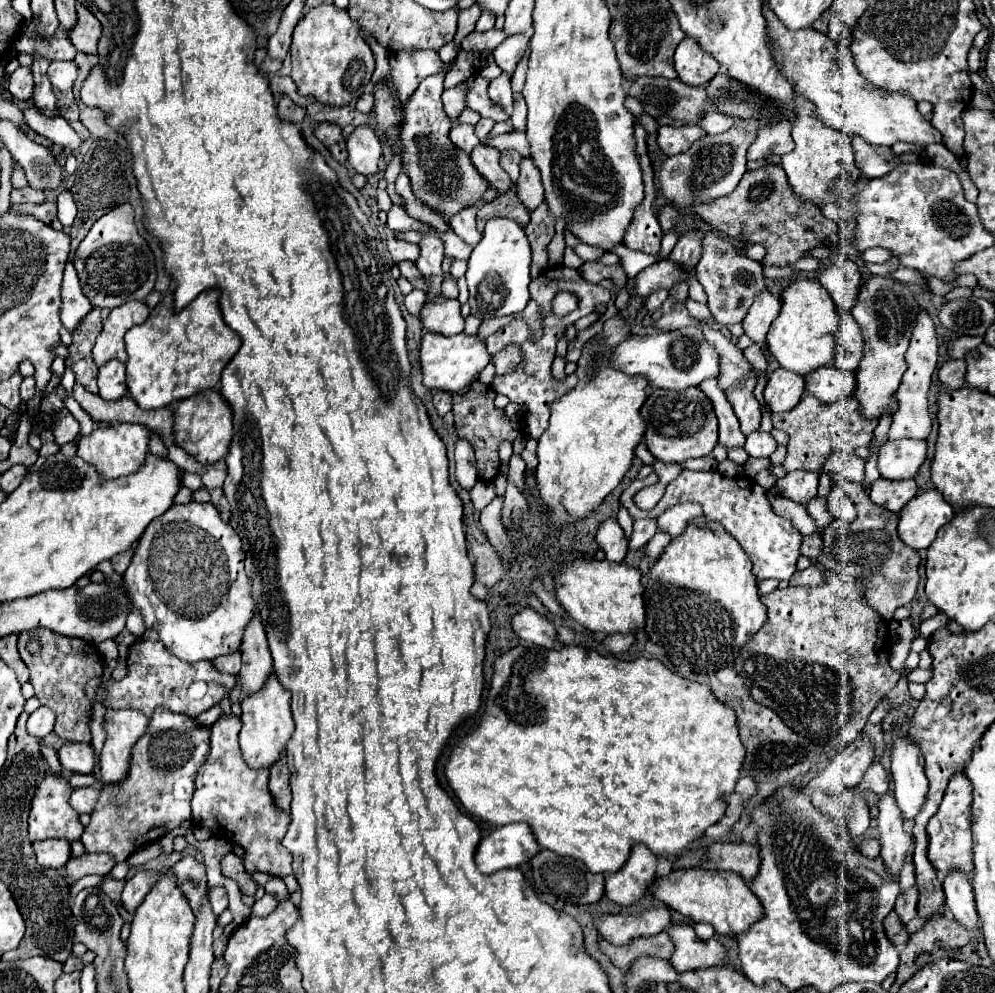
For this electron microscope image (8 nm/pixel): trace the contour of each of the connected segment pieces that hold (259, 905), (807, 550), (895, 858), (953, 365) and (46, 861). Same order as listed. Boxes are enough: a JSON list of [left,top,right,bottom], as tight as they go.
[[252,894,278,916],[802,534,822,570],[876,792,912,876],[938,360,966,390],[34,838,72,870]]

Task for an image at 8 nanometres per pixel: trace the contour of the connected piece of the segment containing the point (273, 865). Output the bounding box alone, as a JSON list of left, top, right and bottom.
[192,716,292,876]

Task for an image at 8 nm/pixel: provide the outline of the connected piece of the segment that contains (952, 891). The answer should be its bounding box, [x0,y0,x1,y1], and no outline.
[942,872,978,930]

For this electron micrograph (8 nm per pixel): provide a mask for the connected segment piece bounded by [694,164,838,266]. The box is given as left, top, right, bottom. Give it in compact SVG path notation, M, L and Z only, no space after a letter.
M772 164L760 170L746 172L732 194L702 202L694 208L694 212L704 222L712 224L714 228L726 232L740 242L764 244L768 252L764 266L788 266L802 258L806 250L820 246L826 236L838 232L836 222L824 218L818 206L814 206L812 202L802 202L794 194L786 180L786 172L782 172L782 166Z

